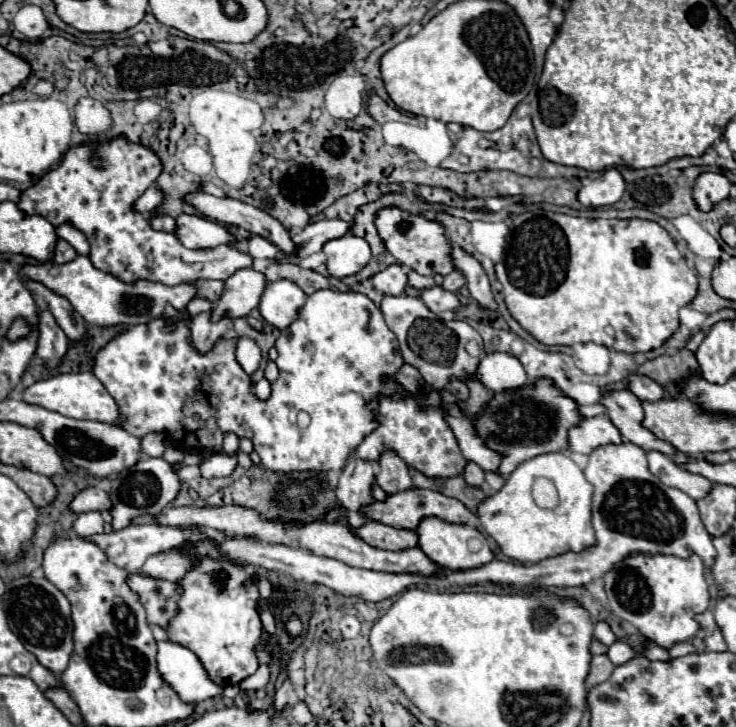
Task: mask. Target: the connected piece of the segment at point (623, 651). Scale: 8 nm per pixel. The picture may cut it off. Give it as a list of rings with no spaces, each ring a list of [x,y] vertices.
[[[614,641],[610,647],[608,647],[608,653],[610,661],[614,665],[620,665],[620,663],[626,663],[628,659],[632,659],[632,655],[636,655],[636,651],[632,651],[632,647],[628,647],[624,641]]]

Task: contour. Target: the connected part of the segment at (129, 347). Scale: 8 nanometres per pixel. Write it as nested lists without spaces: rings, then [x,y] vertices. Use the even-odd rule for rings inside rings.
[[[328,289],[308,295],[298,319],[288,325],[278,337],[276,347],[280,355],[276,363],[280,369],[280,377],[272,383],[272,393],[266,401],[260,401],[254,395],[250,379],[262,359],[258,343],[250,337],[242,337],[240,341],[236,337],[222,337],[212,345],[208,353],[202,355],[192,345],[188,325],[190,319],[192,317],[188,311],[166,307],[160,317],[126,329],[124,333],[116,335],[108,345],[98,349],[94,355],[92,373],[114,397],[118,411],[122,413],[120,427],[124,427],[130,435],[138,439],[142,439],[146,433],[164,433],[168,443],[172,443],[172,433],[176,439],[178,431],[178,439],[180,433],[184,433],[184,449],[194,449],[196,443],[198,447],[214,453],[222,449],[224,435],[236,431],[238,437],[248,437],[254,443],[254,451],[260,455],[262,465],[270,471],[340,471],[350,453],[362,443],[362,439],[378,427],[378,397],[392,397],[396,401],[410,397],[422,405],[440,407],[438,391],[430,391],[428,395],[408,393],[402,385],[390,379],[394,373],[400,371],[404,359],[400,355],[396,335],[384,323],[384,315],[380,315],[380,309],[362,293],[340,293]],[[166,323],[172,323],[172,333],[164,331]],[[298,411],[306,411],[312,419],[306,429],[300,429],[296,425]]]

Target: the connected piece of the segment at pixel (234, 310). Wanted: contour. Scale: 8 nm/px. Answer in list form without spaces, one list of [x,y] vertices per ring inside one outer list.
[[[238,269],[232,277],[224,283],[224,293],[214,305],[212,319],[220,319],[220,315],[246,317],[254,307],[258,307],[258,301],[266,289],[266,277],[256,269]]]

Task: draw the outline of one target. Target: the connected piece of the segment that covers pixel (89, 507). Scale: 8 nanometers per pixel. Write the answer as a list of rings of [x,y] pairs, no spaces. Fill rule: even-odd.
[[[86,487],[68,503],[68,509],[72,513],[80,515],[86,511],[106,511],[110,505],[112,505],[112,501],[108,499],[108,491],[104,491],[100,487]]]

